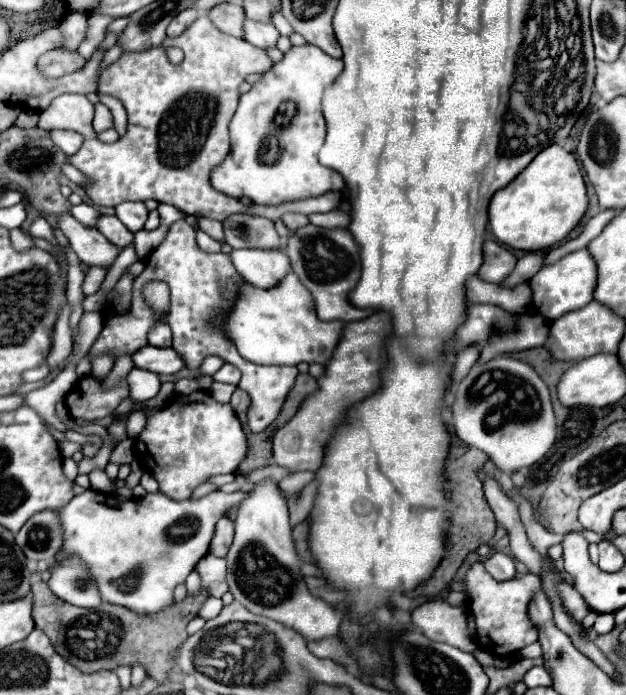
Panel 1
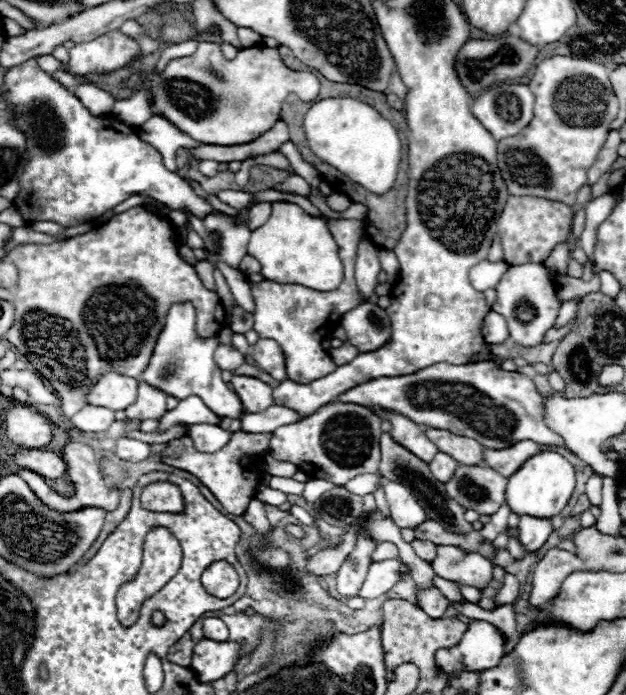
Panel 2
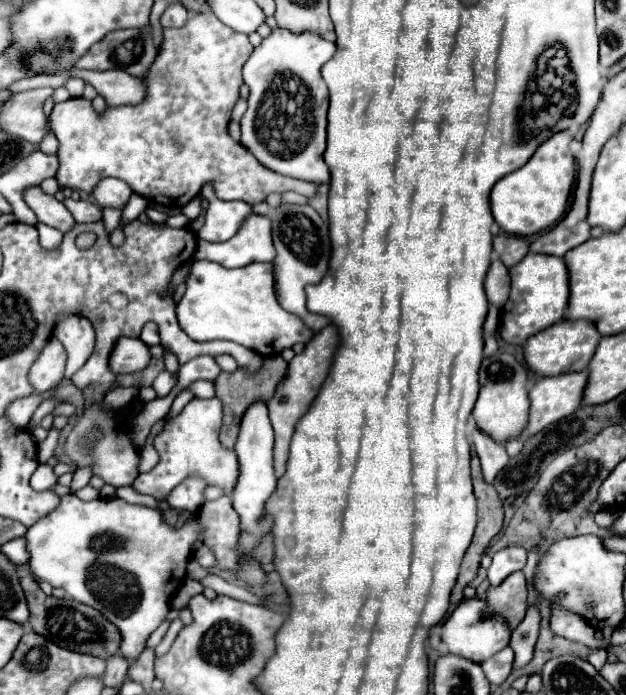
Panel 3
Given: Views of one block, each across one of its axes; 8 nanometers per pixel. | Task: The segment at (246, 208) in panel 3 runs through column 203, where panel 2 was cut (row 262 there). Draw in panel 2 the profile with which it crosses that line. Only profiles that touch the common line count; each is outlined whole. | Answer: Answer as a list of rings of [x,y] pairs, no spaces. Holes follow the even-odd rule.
[[[206,216],[202,222],[204,222],[206,230],[218,230],[222,234],[222,250],[216,258],[224,260],[232,268],[238,268],[240,260],[248,254],[246,248],[248,248],[248,240],[250,240],[252,232],[244,224],[234,226],[228,218]]]

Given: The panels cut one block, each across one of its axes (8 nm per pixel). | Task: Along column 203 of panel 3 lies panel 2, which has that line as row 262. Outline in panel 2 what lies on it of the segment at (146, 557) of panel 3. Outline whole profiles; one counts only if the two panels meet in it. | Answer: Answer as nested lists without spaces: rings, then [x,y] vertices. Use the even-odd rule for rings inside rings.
[[[520,264],[512,266],[496,286],[496,302],[492,310],[502,314],[508,322],[510,338],[520,346],[538,346],[542,344],[544,334],[556,324],[556,316],[560,310],[560,300],[556,296],[556,282],[550,278],[544,264]]]

